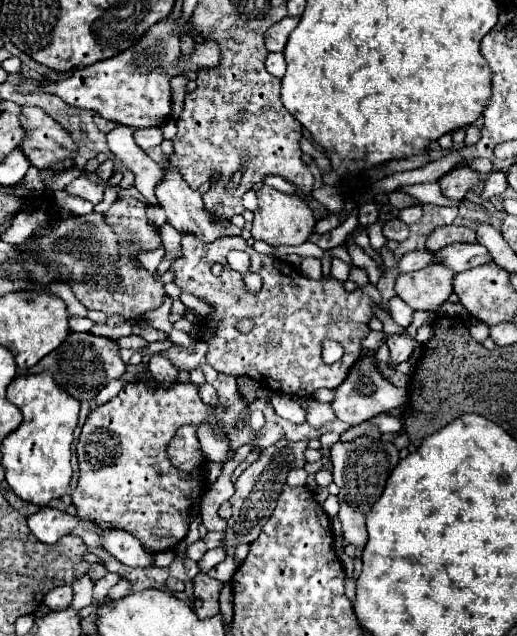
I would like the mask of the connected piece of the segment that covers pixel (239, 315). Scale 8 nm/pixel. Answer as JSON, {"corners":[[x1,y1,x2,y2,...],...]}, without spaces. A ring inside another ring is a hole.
{"corners":[[183,234,181,256,173,260,169,270,175,274,173,282,181,288,181,292,189,292,213,306,213,312,201,316,199,322,201,340,209,346,205,354,207,364,211,364,221,374,247,374,271,392,293,394,299,398,309,398,317,388,337,388,345,380,349,368,359,358,361,338,369,332,367,322,373,316,371,306,381,304,379,290,373,284,365,284,355,292,345,292,343,284,335,278,305,278,291,264,257,254,253,248,247,246,243,236,227,236,217,238,215,242,199,242,199,238,195,238,193,234],[231,250,249,252,249,270,257,272,263,278,263,288,257,296,243,290,241,272,235,272,229,266,227,254],[215,262,223,266,221,276,211,274,211,266],[243,318,249,318,253,322,253,330,247,334,235,328],[323,340,335,340,345,348,345,354,339,362,323,362]]}

